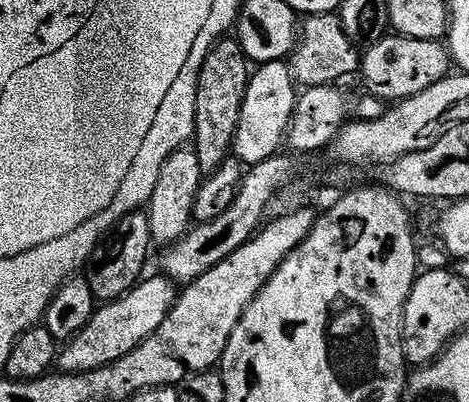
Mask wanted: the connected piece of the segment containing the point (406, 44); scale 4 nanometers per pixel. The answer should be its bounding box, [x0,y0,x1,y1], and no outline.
[361,36,449,104]

